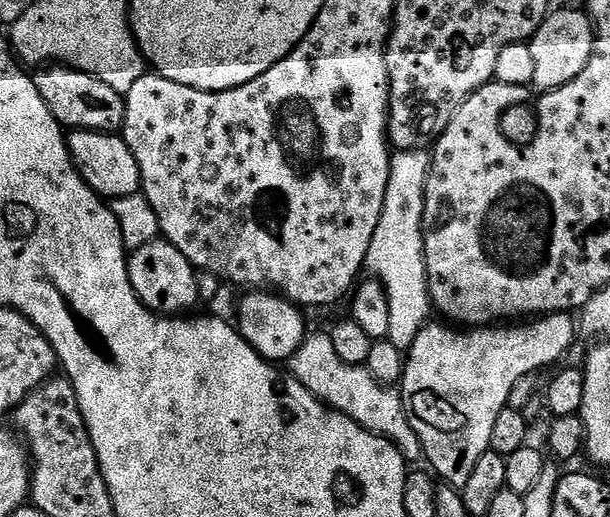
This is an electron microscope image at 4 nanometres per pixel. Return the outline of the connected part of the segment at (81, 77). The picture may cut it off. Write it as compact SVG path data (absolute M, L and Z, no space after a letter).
M49 66L38 72L41 73L36 73L35 79L39 94L43 98L43 102L47 102L47 110L51 110L51 114L55 114L55 118L60 122L62 128L78 132L111 132L114 134L120 133L124 129L124 95L111 90L111 86L107 86L107 82L86 72L64 66Z

